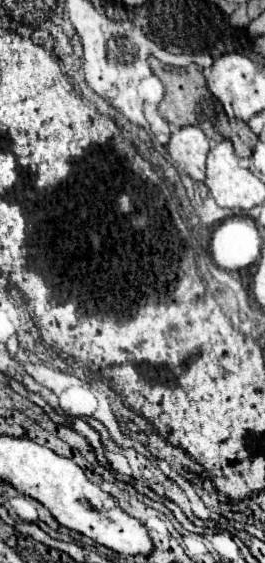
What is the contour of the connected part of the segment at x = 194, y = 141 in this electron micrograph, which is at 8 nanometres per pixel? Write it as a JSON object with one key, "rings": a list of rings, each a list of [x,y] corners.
{"rings":[[[199,127],[175,129],[171,133],[171,141],[167,143],[171,159],[195,181],[205,179],[205,159],[209,149],[209,139]]]}

